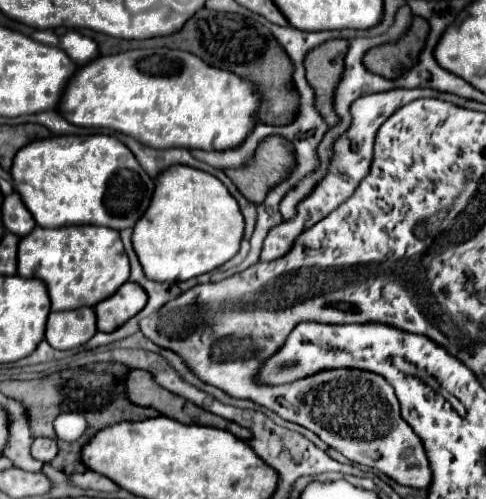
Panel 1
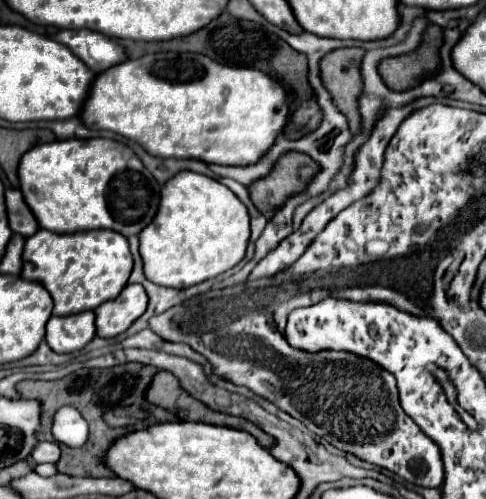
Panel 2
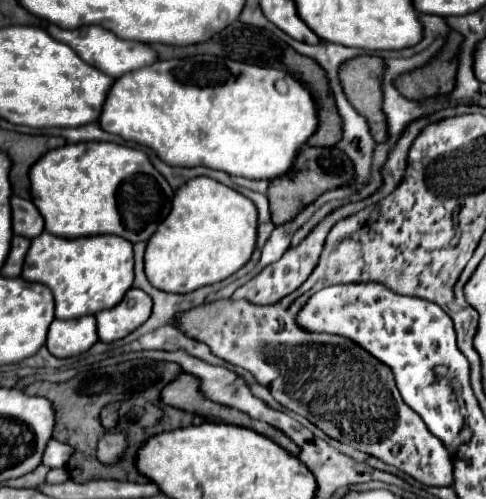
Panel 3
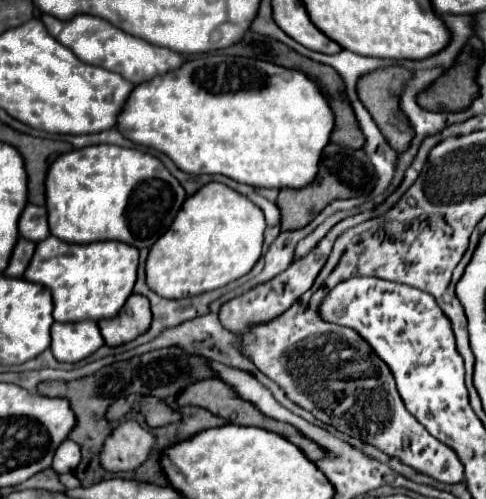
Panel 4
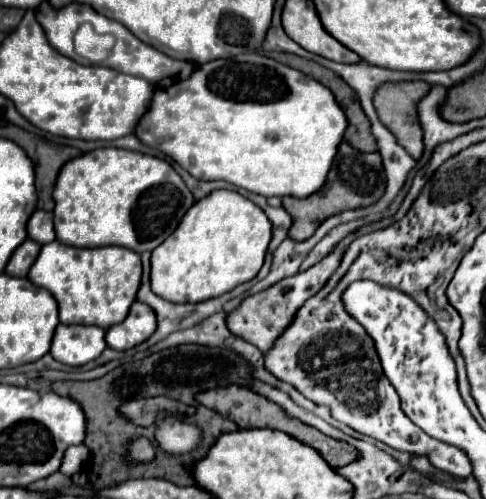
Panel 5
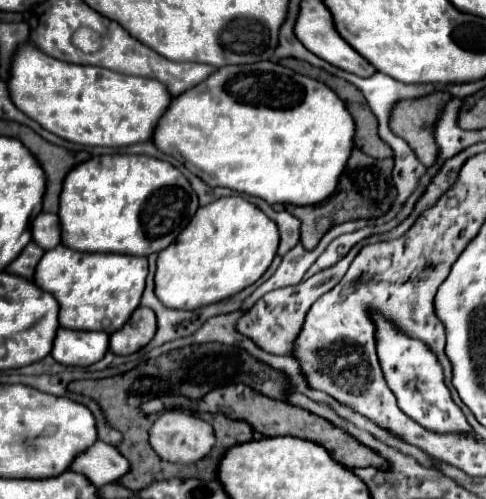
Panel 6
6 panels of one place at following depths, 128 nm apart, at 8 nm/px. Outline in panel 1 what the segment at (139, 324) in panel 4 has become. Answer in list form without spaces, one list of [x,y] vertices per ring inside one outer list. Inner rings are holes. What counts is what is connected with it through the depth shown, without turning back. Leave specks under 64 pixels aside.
[[[126,282],[122,288],[116,290],[108,300],[102,300],[96,304],[96,316],[98,316],[98,330],[100,332],[114,332],[122,324],[126,324],[132,316],[136,316],[148,296],[140,284]]]

